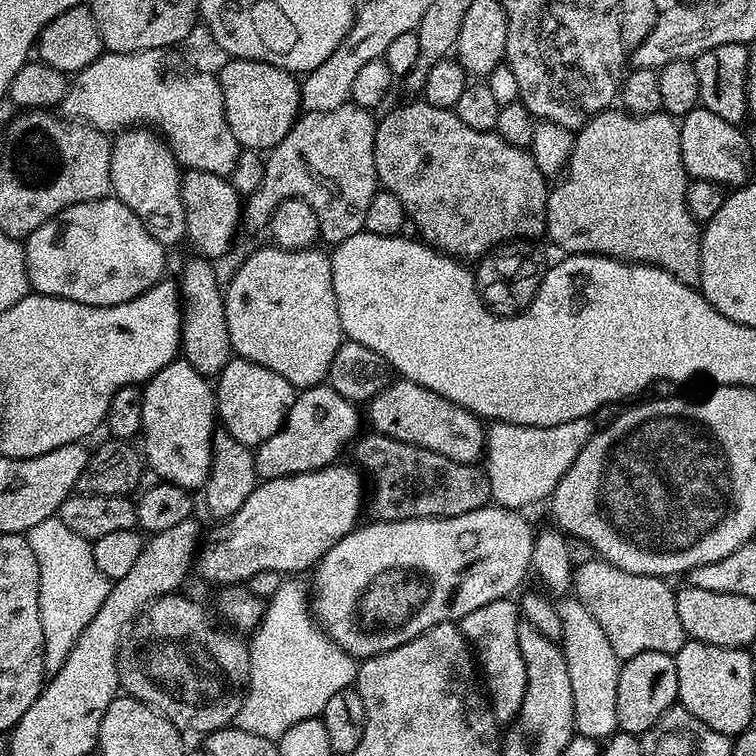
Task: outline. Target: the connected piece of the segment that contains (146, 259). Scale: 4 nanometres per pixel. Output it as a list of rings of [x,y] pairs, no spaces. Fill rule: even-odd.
[[[115,198],[82,202],[62,210],[54,218],[42,222],[42,226],[31,232],[23,245],[28,283],[33,293],[66,298],[95,308],[130,302],[166,276],[165,245],[160,244],[158,238],[154,238],[150,230],[146,230],[144,223],[122,201]]]

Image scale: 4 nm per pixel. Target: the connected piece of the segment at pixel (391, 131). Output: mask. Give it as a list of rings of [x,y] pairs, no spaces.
[[[416,98],[413,104],[400,104],[397,106],[393,112],[388,112],[383,117],[379,117],[378,123],[376,125],[376,133],[374,134],[374,166],[376,167],[376,179],[378,181],[379,187],[383,191],[394,194],[394,198],[398,198],[398,202],[402,202],[404,207],[405,217],[410,221],[411,227],[412,224],[417,228],[420,233],[418,233],[419,239],[423,243],[430,244],[432,247],[437,248],[440,252],[445,252],[447,256],[454,256],[457,258],[468,258],[464,256],[476,256],[475,258],[483,258],[492,251],[493,248],[498,248],[502,244],[507,244],[509,242],[524,242],[529,238],[536,238],[532,236],[541,236],[545,235],[548,223],[546,222],[546,210],[548,209],[548,194],[550,191],[550,184],[546,177],[542,174],[542,170],[538,170],[538,166],[534,162],[531,151],[526,148],[519,148],[518,146],[510,146],[510,142],[506,142],[499,136],[496,131],[483,132],[482,130],[474,130],[471,126],[466,126],[466,122],[462,122],[462,118],[458,118],[458,114],[451,108],[443,108],[442,106],[434,106],[433,104],[427,104],[423,98]]]

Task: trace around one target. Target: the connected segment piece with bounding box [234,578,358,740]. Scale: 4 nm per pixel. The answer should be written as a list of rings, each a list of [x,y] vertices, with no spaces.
[[[284,578],[281,579],[278,590],[273,596],[267,597],[264,616],[260,620],[260,625],[251,633],[250,643],[248,644],[248,657],[250,658],[250,674],[248,675],[248,691],[244,693],[244,704],[238,710],[234,721],[235,727],[246,730],[250,734],[258,734],[267,740],[276,740],[282,734],[286,734],[286,730],[290,726],[294,726],[294,722],[302,722],[306,718],[317,718],[326,710],[326,702],[330,702],[330,698],[334,698],[334,694],[338,694],[338,690],[343,688],[351,688],[356,683],[357,661],[349,656],[338,647],[337,644],[324,633],[324,629],[316,623],[312,609],[310,607],[310,592],[300,578]]]

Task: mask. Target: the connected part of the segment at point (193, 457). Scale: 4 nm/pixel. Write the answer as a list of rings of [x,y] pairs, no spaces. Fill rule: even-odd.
[[[177,358],[162,366],[158,374],[151,376],[143,385],[142,391],[142,452],[147,467],[151,471],[153,468],[165,484],[189,490],[203,489],[212,469],[212,436],[218,430],[216,394],[209,377],[198,374],[198,370],[194,370],[194,366],[187,364],[183,358]]]

